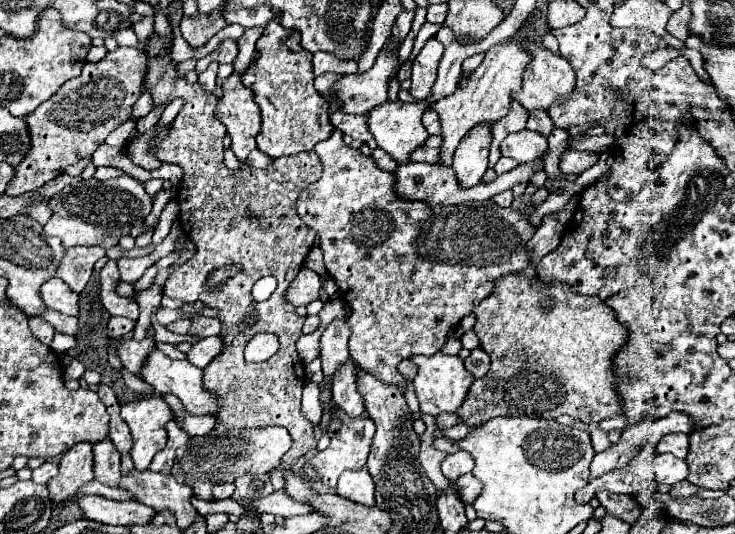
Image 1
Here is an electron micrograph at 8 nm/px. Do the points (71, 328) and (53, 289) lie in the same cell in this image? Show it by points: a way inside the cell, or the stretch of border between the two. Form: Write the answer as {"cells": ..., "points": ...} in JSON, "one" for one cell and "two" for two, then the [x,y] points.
{"cells":"two","points":[[46,308],[54,309],[55,311],[58,311],[59,313],[64,313],[68,316],[77,316]]}

